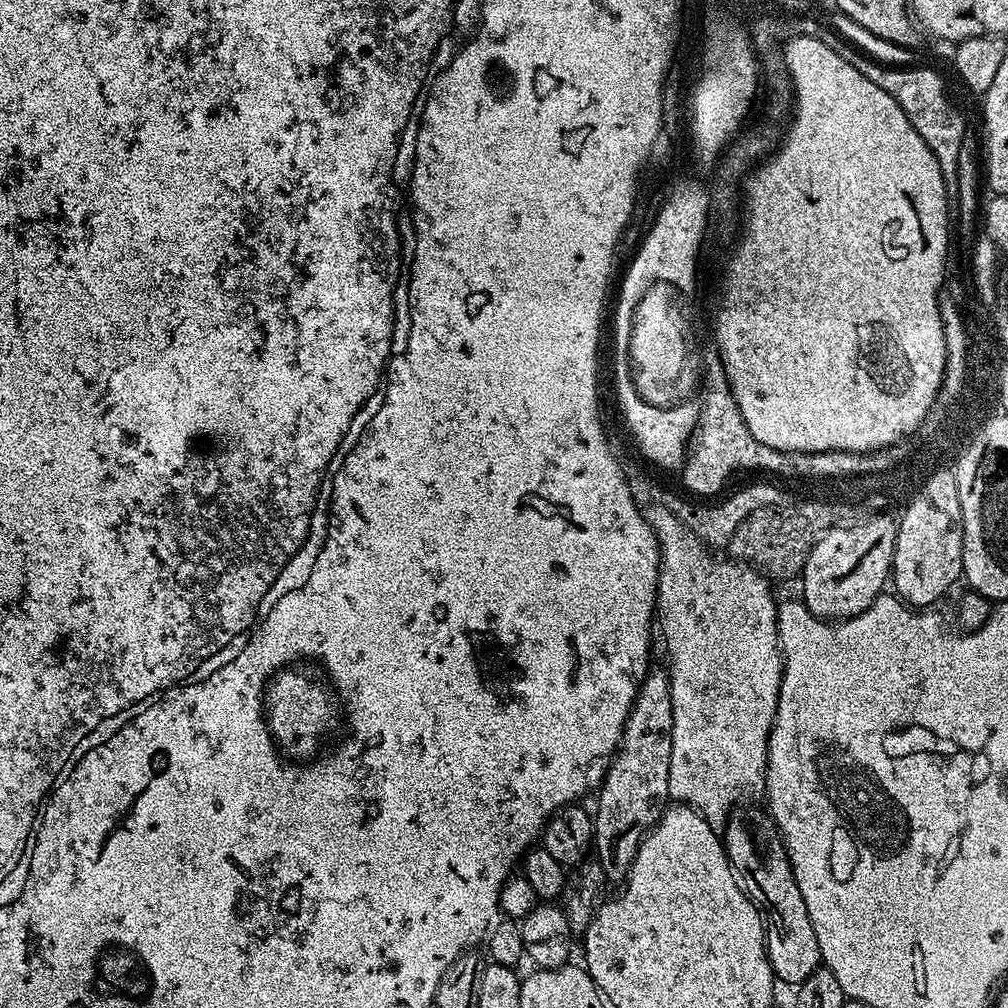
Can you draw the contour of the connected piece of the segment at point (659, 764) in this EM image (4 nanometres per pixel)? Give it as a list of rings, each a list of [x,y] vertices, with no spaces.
[[[653,667],[640,682],[640,689],[636,692],[632,709],[626,718],[620,746],[609,763],[608,773],[595,797],[594,856],[600,861],[605,881],[623,882],[628,879],[628,872],[632,869],[640,843],[656,825],[669,799],[673,730],[670,678],[663,667]]]

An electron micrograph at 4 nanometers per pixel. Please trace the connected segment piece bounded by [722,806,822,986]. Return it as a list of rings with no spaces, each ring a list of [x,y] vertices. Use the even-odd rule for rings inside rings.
[[[740,806],[729,816],[727,824],[722,829],[724,849],[728,860],[732,863],[732,871],[744,893],[754,902],[764,919],[764,945],[768,951],[768,961],[772,967],[773,977],[784,984],[800,985],[814,970],[821,967],[822,961],[818,950],[818,938],[814,938],[814,926],[810,926],[810,914],[806,914],[806,901],[802,899],[802,890],[798,890],[798,882],[794,882],[792,864],[788,860],[788,849],[784,847],[783,839],[775,820],[763,807]]]

